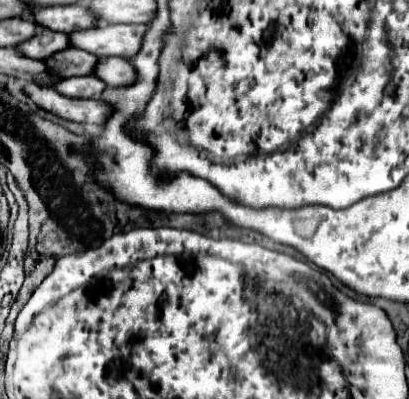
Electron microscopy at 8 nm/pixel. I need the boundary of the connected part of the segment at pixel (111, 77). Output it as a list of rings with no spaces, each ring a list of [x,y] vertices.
[[[103,59],[99,63],[99,71],[95,71],[99,79],[103,79],[109,87],[127,87],[137,81],[137,69],[125,59]]]

